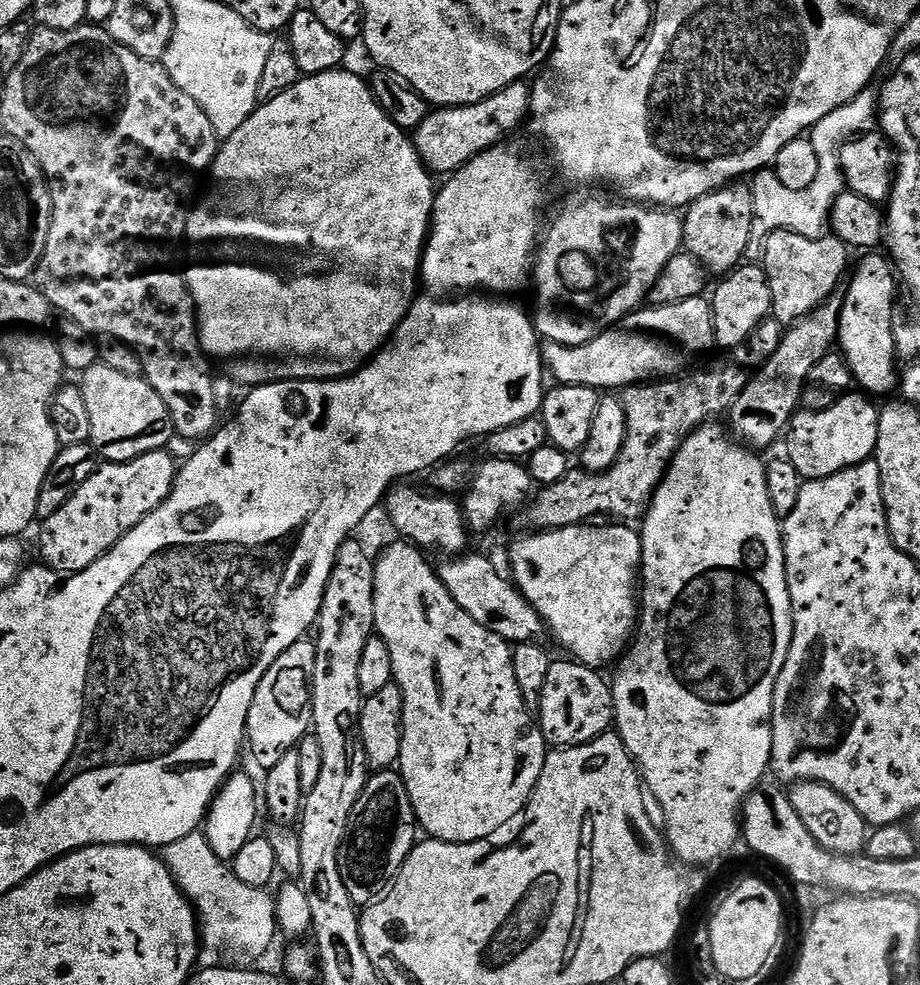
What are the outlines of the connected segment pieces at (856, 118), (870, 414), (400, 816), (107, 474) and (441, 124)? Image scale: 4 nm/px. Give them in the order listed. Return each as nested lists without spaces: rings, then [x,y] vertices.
[[[865,90],[859,92],[846,106],[838,106],[834,114],[826,114],[822,122],[818,122],[810,129],[810,139],[814,151],[818,154],[818,175],[814,183],[806,186],[806,190],[791,192],[778,182],[775,174],[761,170],[751,177],[750,187],[754,198],[754,222],[750,230],[747,259],[752,262],[759,261],[762,256],[764,239],[774,230],[790,230],[794,234],[802,234],[802,238],[817,240],[825,235],[830,220],[833,202],[846,191],[844,175],[840,165],[840,147],[848,140],[861,136],[863,132],[871,132],[878,124],[878,96],[875,91]]]
[[[852,390],[826,410],[797,411],[786,432],[786,458],[794,462],[794,470],[798,470],[798,474],[802,474],[805,480],[821,480],[830,478],[830,474],[858,466],[863,460],[873,459],[878,442],[880,408],[871,402],[867,395]]]
[[[373,771],[358,802],[354,802],[346,838],[338,854],[342,883],[346,885],[346,890],[356,905],[374,904],[389,889],[418,843],[416,832],[418,833],[418,825],[414,806],[399,771]]]
[[[161,450],[142,454],[138,458],[127,460],[121,464],[101,463],[96,472],[90,474],[90,478],[86,478],[86,482],[82,482],[82,486],[78,486],[78,490],[74,490],[70,502],[66,502],[66,506],[62,506],[62,510],[50,514],[50,518],[46,518],[39,525],[40,556],[44,559],[41,561],[47,567],[53,568],[54,571],[61,574],[81,572],[94,562],[98,562],[98,558],[107,554],[127,532],[134,530],[134,526],[138,526],[138,522],[142,522],[142,518],[149,516],[162,502],[166,502],[178,471],[177,461],[172,461],[170,453],[171,451]]]
[[[527,83],[511,84],[498,94],[490,94],[490,98],[479,100],[473,104],[457,104],[455,106],[440,106],[429,111],[427,118],[414,130],[414,143],[422,162],[428,167],[428,171],[437,177],[444,178],[456,172],[462,166],[466,166],[478,154],[497,147],[503,136],[508,136],[520,123],[525,123],[529,117],[532,106],[532,90]]]

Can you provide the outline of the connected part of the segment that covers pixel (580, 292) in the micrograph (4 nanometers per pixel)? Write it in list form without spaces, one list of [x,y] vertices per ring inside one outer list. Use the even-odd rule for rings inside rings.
[[[580,190],[577,196],[572,196],[560,208],[560,213],[552,220],[552,225],[547,225],[542,239],[538,244],[538,251],[534,257],[534,288],[536,284],[536,312],[534,308],[534,323],[536,331],[545,341],[554,344],[565,344],[566,346],[578,346],[590,342],[595,336],[600,336],[607,332],[609,328],[619,325],[624,317],[631,316],[647,301],[648,292],[654,286],[666,270],[666,262],[674,258],[677,252],[681,251],[684,242],[684,221],[675,211],[657,208],[646,204],[629,202],[623,198],[611,200],[608,196],[603,196],[600,190]]]

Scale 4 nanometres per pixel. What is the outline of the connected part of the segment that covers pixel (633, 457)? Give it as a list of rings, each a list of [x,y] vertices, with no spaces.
[[[763,320],[758,330],[754,330],[754,334],[750,334],[744,344],[735,348],[737,361],[712,360],[705,368],[700,368],[697,372],[689,371],[679,378],[641,382],[623,389],[626,442],[622,442],[622,450],[614,466],[610,466],[610,470],[605,472],[570,470],[558,482],[543,485],[523,505],[519,513],[521,522],[528,530],[543,534],[592,522],[597,518],[615,518],[620,522],[639,521],[652,505],[652,495],[656,493],[656,487],[662,482],[668,463],[672,461],[684,439],[701,424],[720,418],[723,412],[725,415],[731,409],[732,403],[740,397],[750,379],[750,372],[744,368],[756,370],[763,366],[774,354],[774,350],[778,350],[785,331],[785,325],[777,320]]]

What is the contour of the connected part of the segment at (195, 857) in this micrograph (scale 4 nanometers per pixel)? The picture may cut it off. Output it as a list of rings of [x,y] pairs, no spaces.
[[[197,830],[186,834],[186,838],[178,838],[178,842],[170,842],[162,849],[162,859],[176,880],[178,887],[193,908],[196,909],[198,927],[200,929],[200,968],[218,968],[221,966],[252,966],[272,948],[278,937],[276,921],[276,896],[268,888],[246,886],[230,871],[229,861],[218,858],[210,847],[210,842],[203,831]]]

